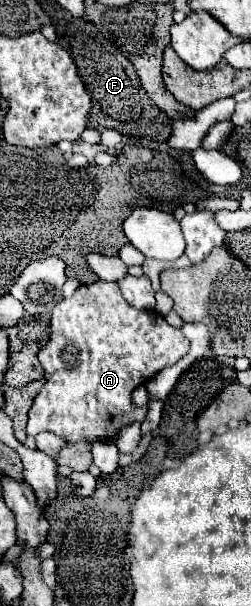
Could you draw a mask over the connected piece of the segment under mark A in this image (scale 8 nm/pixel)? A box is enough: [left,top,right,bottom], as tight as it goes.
[27,280,187,448]

